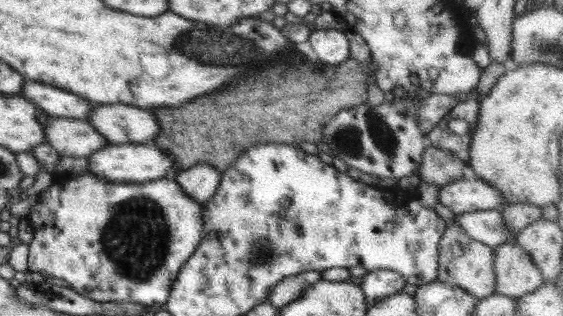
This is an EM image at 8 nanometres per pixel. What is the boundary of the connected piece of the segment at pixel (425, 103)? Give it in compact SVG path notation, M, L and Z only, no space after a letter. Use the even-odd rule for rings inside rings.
M474 88L468 94L462 93L456 98L456 95L443 95L443 94L431 94L426 95L420 101L420 109L418 109L417 119L421 133L425 135L437 125L437 122L442 120L443 116L450 113L450 110L459 103L466 101L467 99L475 99L478 101L478 91Z

